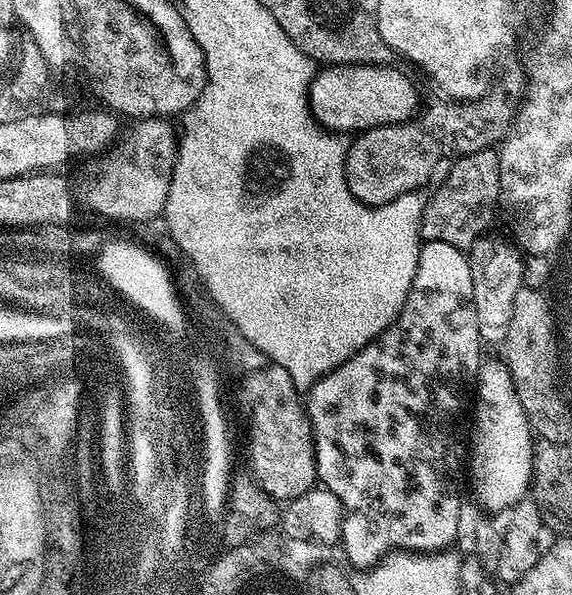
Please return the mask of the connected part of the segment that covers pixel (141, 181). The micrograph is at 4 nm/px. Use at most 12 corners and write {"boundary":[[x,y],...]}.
{"boundary":[[162,116],[136,120],[88,162],[80,206],[162,216],[178,149]]}

